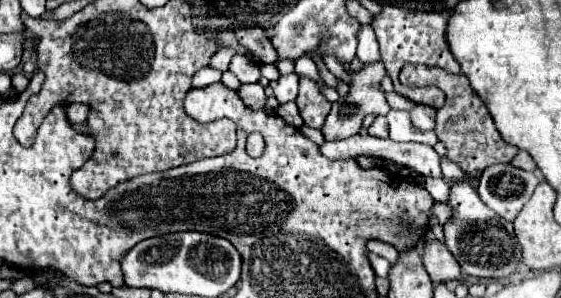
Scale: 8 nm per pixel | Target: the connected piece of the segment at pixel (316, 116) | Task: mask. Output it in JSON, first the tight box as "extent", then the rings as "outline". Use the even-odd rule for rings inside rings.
{"extent":[296,76,330,128],"outline":[[[304,76],[300,78],[300,92],[298,92],[296,104],[300,108],[300,116],[306,126],[322,128],[322,122],[330,112],[330,102],[320,94],[314,80]]]}

